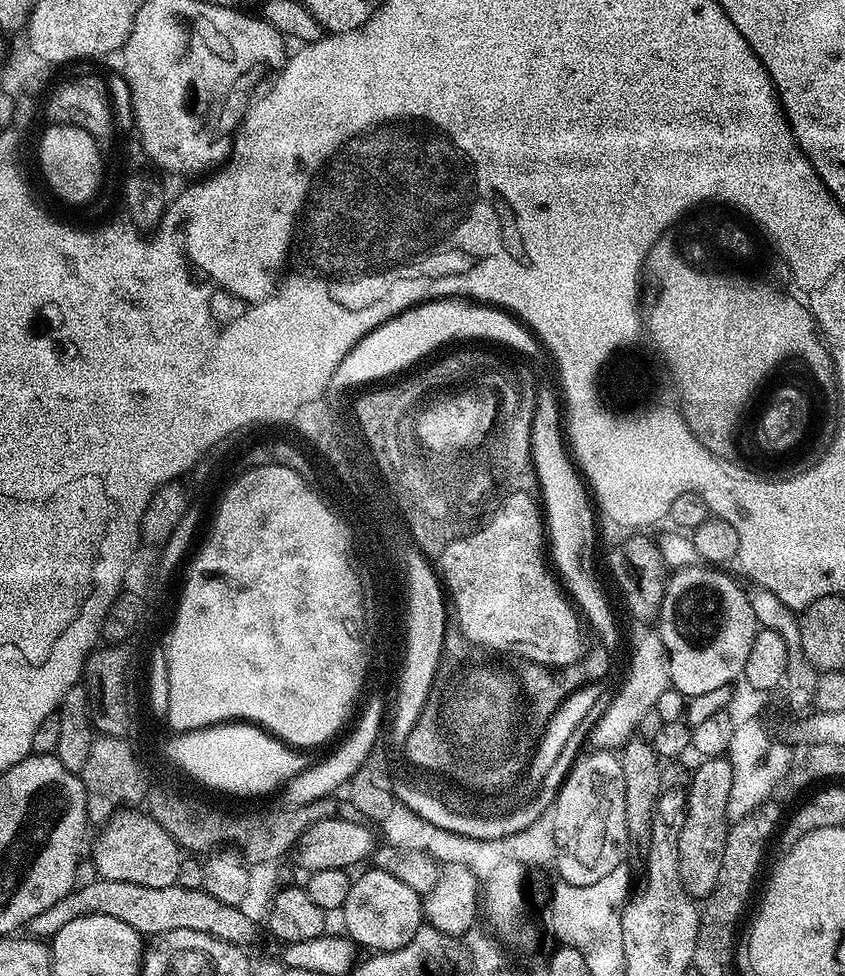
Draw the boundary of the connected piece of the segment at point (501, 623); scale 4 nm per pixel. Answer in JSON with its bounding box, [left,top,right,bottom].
[438,528,586,669]

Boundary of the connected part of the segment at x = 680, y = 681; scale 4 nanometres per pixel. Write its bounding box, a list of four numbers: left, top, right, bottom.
[658,566,758,698]

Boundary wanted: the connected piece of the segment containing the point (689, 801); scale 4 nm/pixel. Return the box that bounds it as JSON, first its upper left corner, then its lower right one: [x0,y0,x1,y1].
[678,758,732,901]

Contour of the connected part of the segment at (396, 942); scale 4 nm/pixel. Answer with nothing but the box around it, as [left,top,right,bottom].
[343,869,425,954]

